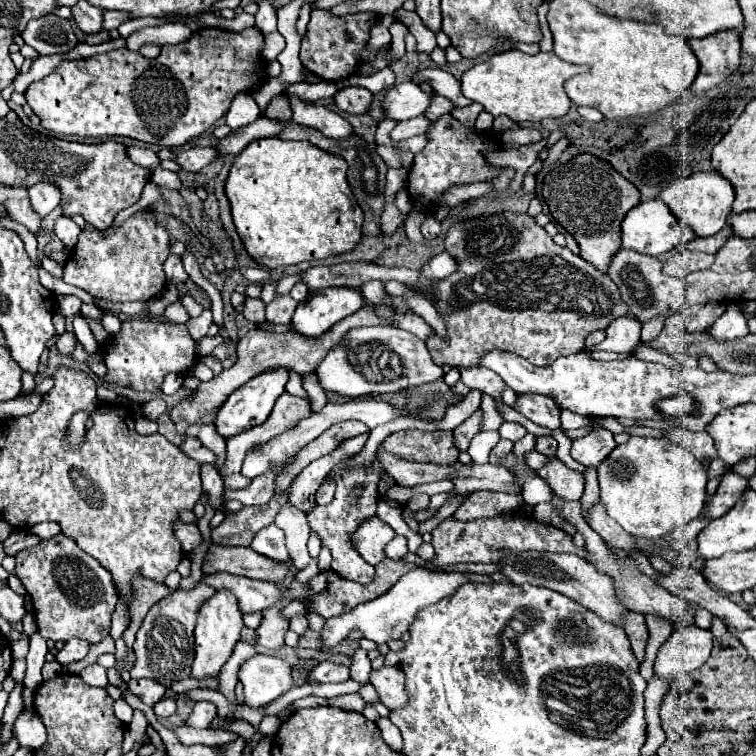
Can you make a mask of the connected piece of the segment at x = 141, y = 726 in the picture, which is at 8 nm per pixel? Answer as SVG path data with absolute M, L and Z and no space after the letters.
M135 710L131 724L125 730L125 742L122 745L122 753L125 754L133 748L135 742L143 742L143 734L147 728L147 718L141 710Z

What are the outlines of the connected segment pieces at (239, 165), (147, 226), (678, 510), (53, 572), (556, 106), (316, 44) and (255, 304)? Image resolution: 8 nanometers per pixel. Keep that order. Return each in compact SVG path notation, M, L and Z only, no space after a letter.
M281 138L251 142L235 158L225 184L225 192L231 202L233 222L243 240L243 246L261 266L267 268L299 264L305 260L323 260L353 250L363 238L363 210L345 194L345 190L349 190L347 166L341 156L329 154L307 141L281 142Z
M137 212L115 232L83 230L65 262L63 280L83 288L95 298L111 302L147 302L165 288L163 262L169 256L169 232L153 220L153 214Z
M629 438L627 444L615 446L613 452L599 464L599 486L601 486L601 500L607 506L607 514L621 524L621 528L637 538L659 540L661 536L669 534L671 530L689 524L697 518L705 504L705 486L707 486L707 472L693 458L689 450L679 444L673 444L667 438Z
M53 536L39 546L15 554L15 574L33 596L37 630L45 640L83 638L91 644L101 642L111 630L111 614L117 604L117 590L111 574L85 554L71 538Z
M509 50L493 54L489 60L463 72L461 90L465 98L483 104L483 108L493 116L503 114L513 122L541 122L543 118L561 118L567 114L571 100L563 90L563 82L585 70L587 66L569 64L553 52L537 52L535 56L529 56L521 50Z
M313 10L311 22L307 24L307 34L301 42L299 58L307 70L317 74L323 80L335 82L351 76L359 68L359 50L369 40L369 30L375 24L377 14L359 12L347 16L331 16L327 10Z
M247 298L245 300L245 310L243 316L253 322L253 324L261 324L265 322L265 304L259 298Z

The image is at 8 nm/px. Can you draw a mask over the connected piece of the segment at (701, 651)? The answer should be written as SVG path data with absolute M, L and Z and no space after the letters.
M685 626L675 630L657 652L655 674L665 678L679 678L681 674L699 668L709 658L711 646L711 630L703 630L699 626Z

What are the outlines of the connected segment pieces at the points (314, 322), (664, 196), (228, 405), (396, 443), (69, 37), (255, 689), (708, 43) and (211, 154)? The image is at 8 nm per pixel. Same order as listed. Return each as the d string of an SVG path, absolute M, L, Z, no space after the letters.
M325 288L311 292L293 314L291 328L305 336L321 336L341 318L363 308L363 298L357 288Z
M695 172L687 178L679 178L673 184L669 184L659 198L671 208L671 212L689 226L697 236L713 236L725 226L725 218L731 212L731 204L735 198L733 186L729 180L725 180L719 172Z
M287 368L267 370L267 372L261 372L261 374L253 376L249 382L245 382L245 386L241 386L241 390L235 390L225 400L225 404L221 406L221 410L217 414L217 420L215 420L217 432L223 438L231 438L235 434L241 434L243 430L249 430L249 428L253 428L257 424L263 424L269 418L275 400L285 392L287 382L289 382L289 370Z
M447 430L395 432L385 438L383 450L411 462L433 462L443 466L453 464L459 456L459 448L455 446L453 432Z
M47 14L45 18L29 22L21 38L25 40L25 44L33 46L41 56L65 54L75 48L73 22L55 14Z
M257 654L239 670L239 680L245 686L245 706L261 708L289 692L295 684L291 666L275 656Z
M721 32L709 38L691 38L691 50L699 60L699 72L693 80L689 92L701 94L725 82L737 68L741 60L741 38L737 32Z
M189 148L189 150L183 150L179 154L173 154L179 162L179 166L183 166L183 170L187 172L199 172L203 166L211 164L215 158L217 158L217 150L215 148Z

